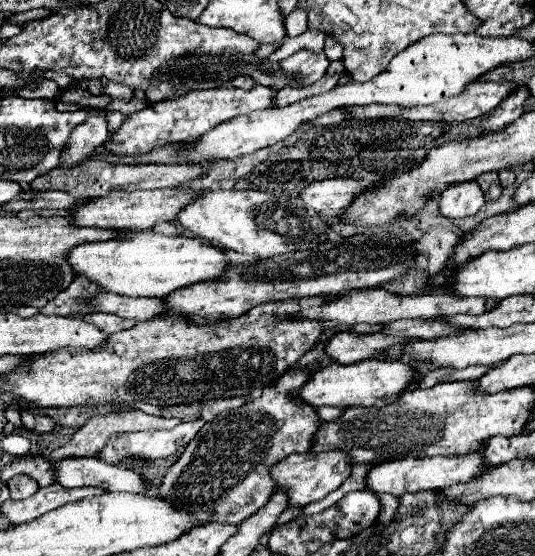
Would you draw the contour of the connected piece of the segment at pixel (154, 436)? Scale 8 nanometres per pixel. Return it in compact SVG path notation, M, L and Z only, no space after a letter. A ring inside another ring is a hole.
M202 421L182 423L170 431L138 431L138 433L118 433L108 439L98 459L104 463L122 463L126 457L142 457L156 461L174 455L180 447L186 447L194 435L202 429Z

